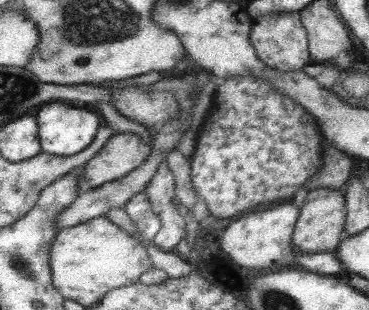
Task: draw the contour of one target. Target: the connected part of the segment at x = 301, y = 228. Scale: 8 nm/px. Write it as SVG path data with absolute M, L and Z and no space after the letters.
M327 188L305 191L291 237L293 247L305 254L334 252L343 237L345 210L344 194L340 191Z

